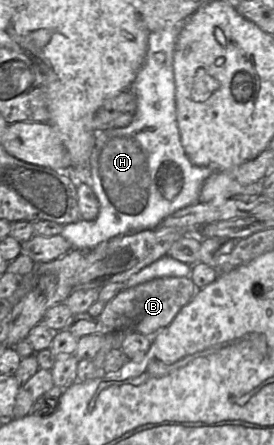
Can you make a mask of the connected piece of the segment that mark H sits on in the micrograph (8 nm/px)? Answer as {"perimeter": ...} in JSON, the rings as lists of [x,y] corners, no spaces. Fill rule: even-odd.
{"perimeter":[[[174,25],[150,32],[145,61],[128,89],[135,94],[137,100],[137,109],[132,122],[126,127],[108,129],[97,134],[96,143],[90,155],[87,178],[77,181],[87,181],[92,187],[99,201],[99,214],[92,221],[80,219],[64,225],[60,235],[71,244],[73,249],[90,250],[116,236],[156,229],[169,215],[199,203],[203,183],[215,172],[209,166],[193,165],[188,159],[180,139],[176,118],[173,57],[181,26]],[[166,168],[174,175],[173,180],[170,180],[169,183],[163,179],[163,176],[167,174],[164,172]]]}

